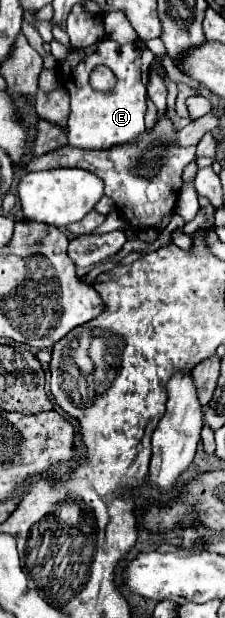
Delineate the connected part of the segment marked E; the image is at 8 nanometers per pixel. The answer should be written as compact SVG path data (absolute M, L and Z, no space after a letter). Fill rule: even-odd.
M108 38L82 50L70 50L68 56L58 62L58 74L62 84L72 96L72 112L68 120L68 144L76 148L110 148L124 142L134 142L144 130L146 114L146 82L150 76L150 64L154 54L150 50L138 50L134 44L116 44ZM106 64L118 78L116 88L110 94L100 94L88 86L88 76L94 66Z

